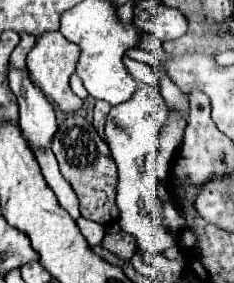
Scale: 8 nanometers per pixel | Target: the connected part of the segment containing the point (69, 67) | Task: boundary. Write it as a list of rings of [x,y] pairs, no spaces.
[[[59,31],[45,33],[27,55],[27,71],[29,71],[31,81],[35,83],[35,87],[39,87],[43,91],[45,97],[49,97],[53,103],[57,103],[57,107],[63,113],[77,113],[83,107],[83,99],[79,99],[69,87],[69,77],[75,71],[79,55],[81,55],[81,47],[67,41]]]

